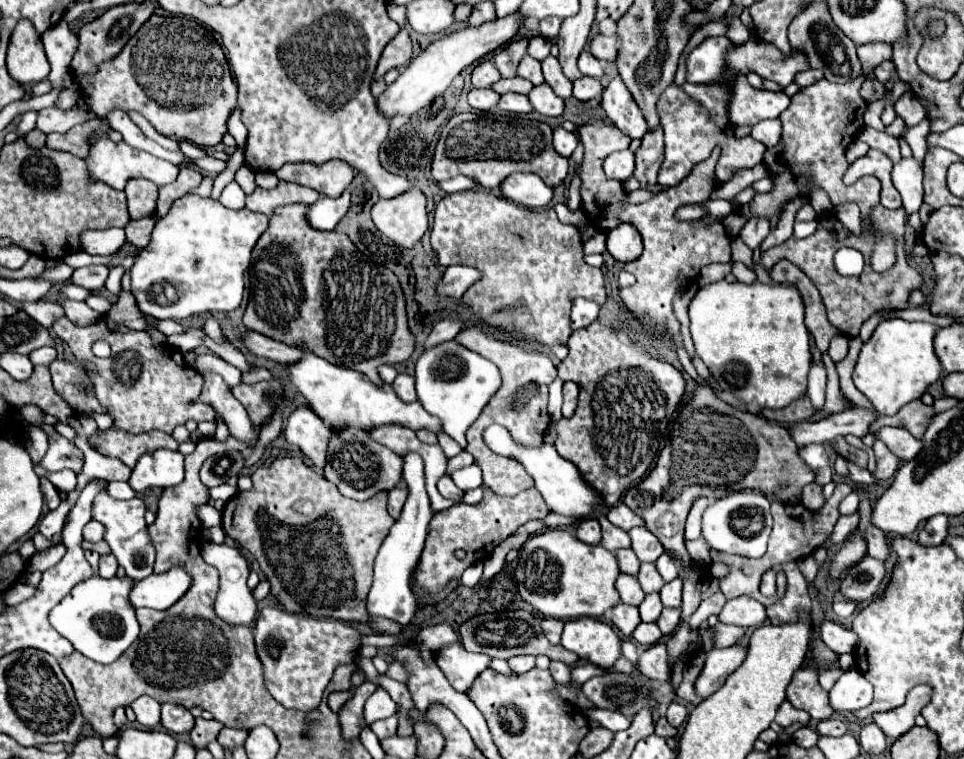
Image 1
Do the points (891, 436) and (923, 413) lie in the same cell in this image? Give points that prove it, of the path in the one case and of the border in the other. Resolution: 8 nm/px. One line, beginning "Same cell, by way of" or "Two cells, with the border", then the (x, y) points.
Two cells, with the border (875, 436), (883, 427), (889, 426), (906, 429), (907, 431), (909, 431), (909, 433), (911, 433), (911, 435), (921, 437)

